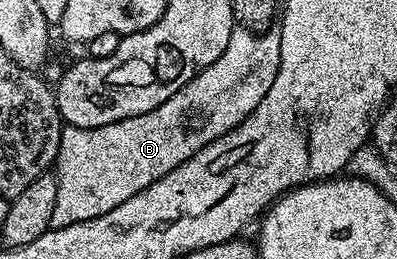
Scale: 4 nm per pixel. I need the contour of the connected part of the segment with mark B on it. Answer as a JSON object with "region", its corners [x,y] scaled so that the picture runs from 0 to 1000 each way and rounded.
{"region":[[[594,104],[574,151],[574,181],[564,181],[564,212],[544,228],[514,274],[504,274],[433,382],[403,398],[383,429],[363,444],[343,444],[322,459],[302,459],[292,475],[272,475],[239,498],[204,498],[189,483],[166,483],[156,502],[146,610],[136,618],[131,664],[146,695],[141,737],[141,799],[131,811],[126,880],[171,876],[181,861],[212,861],[222,846],[242,846],[282,799],[302,799],[312,768],[332,768],[332,753],[358,745],[385,699],[401,699],[423,660],[433,660],[463,614],[494,598],[524,552],[554,544],[574,506],[584,506],[620,452],[625,413],[655,398],[662,359],[685,336],[685,305],[695,305],[705,259],[705,135],[698,120],[637,127],[630,112]]]}

